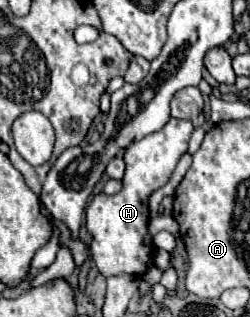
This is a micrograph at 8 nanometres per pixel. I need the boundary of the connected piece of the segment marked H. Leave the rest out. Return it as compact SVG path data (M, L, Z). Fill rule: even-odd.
M169 119L169 123L137 143L125 149L125 175L121 179L123 187L117 195L95 195L87 205L87 231L91 233L91 257L99 273L107 277L115 275L137 275L143 277L155 263L155 247L145 243L149 225L149 197L153 191L163 187L175 171L181 155L187 151L193 125L187 119Z

